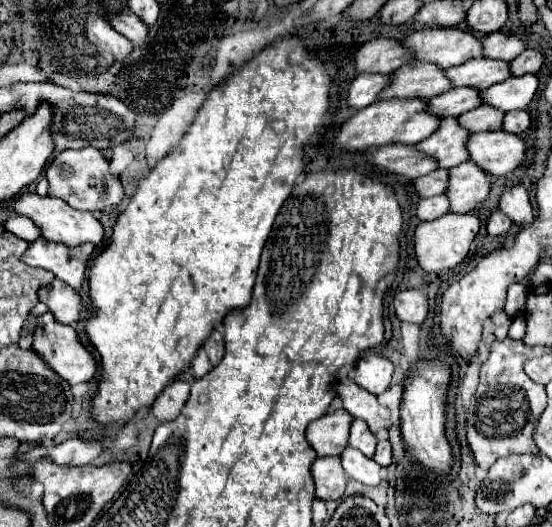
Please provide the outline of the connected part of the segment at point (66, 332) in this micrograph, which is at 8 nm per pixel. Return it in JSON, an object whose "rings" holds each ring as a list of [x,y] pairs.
{"rings":[[[51,312],[41,314],[37,318],[37,330],[35,330],[35,340],[33,340],[33,350],[37,354],[43,356],[45,362],[49,362],[51,368],[55,368],[55,372],[67,380],[69,384],[79,384],[79,382],[89,382],[95,376],[97,364],[93,354],[79,342],[79,334],[73,326],[65,326],[59,324]]]}

